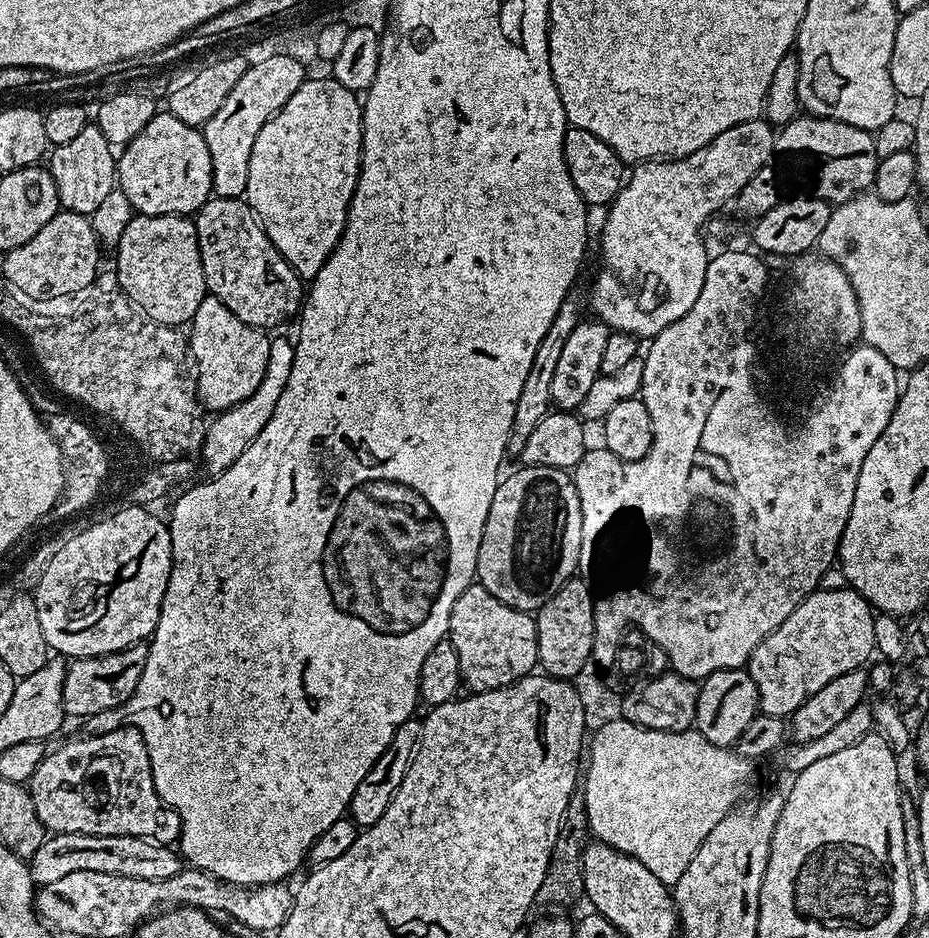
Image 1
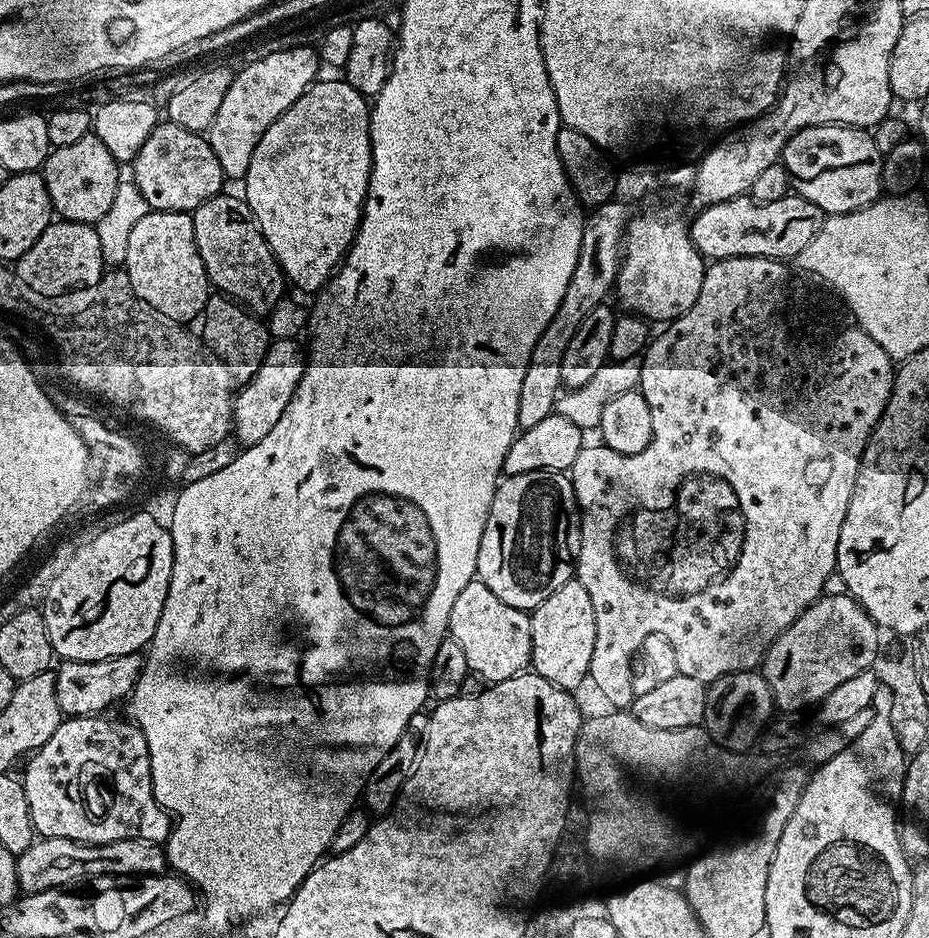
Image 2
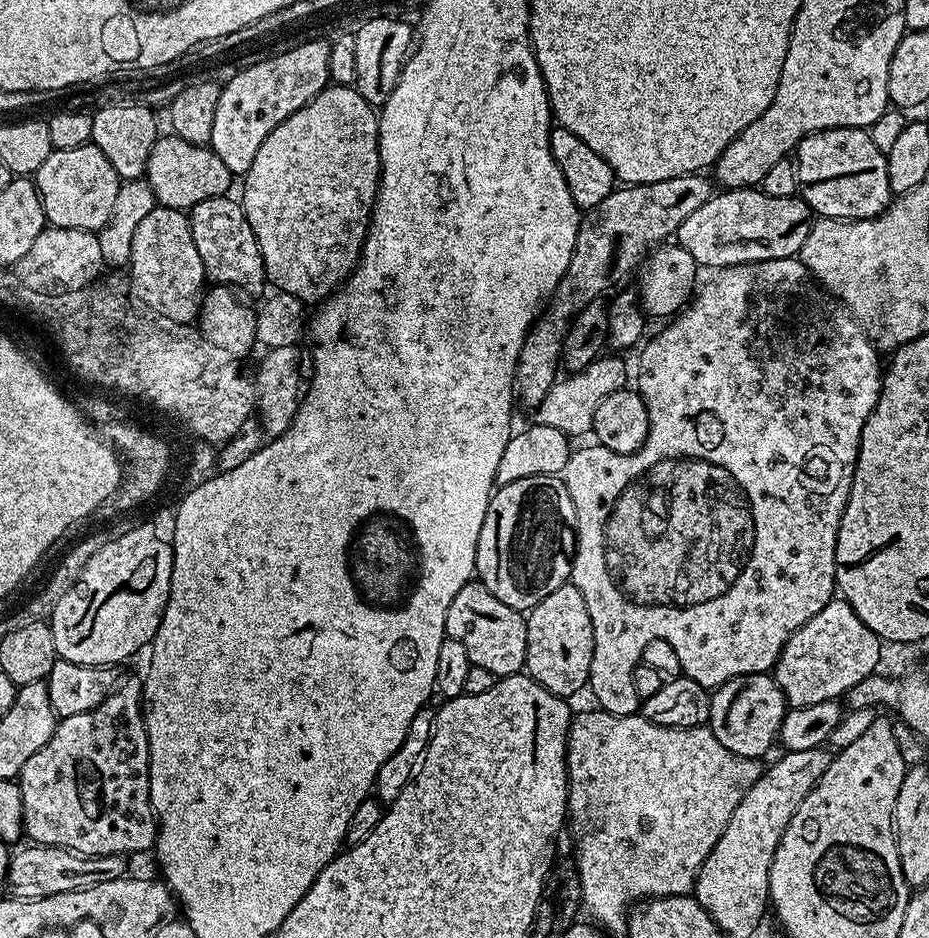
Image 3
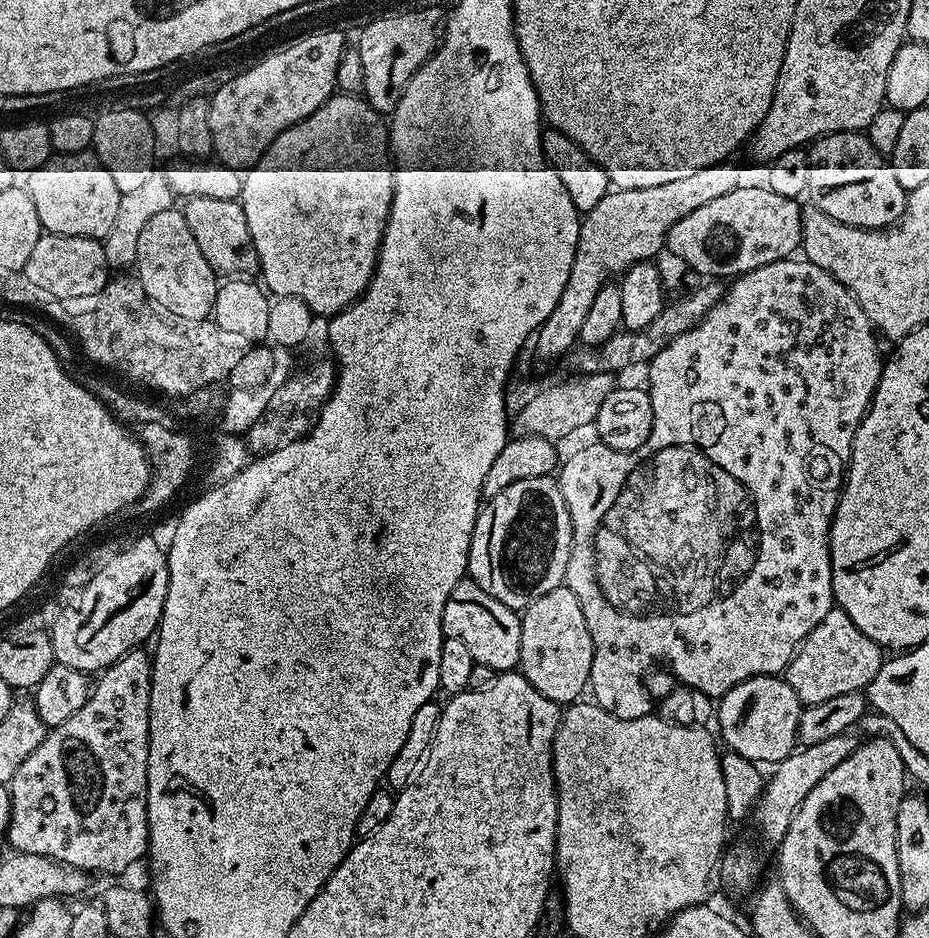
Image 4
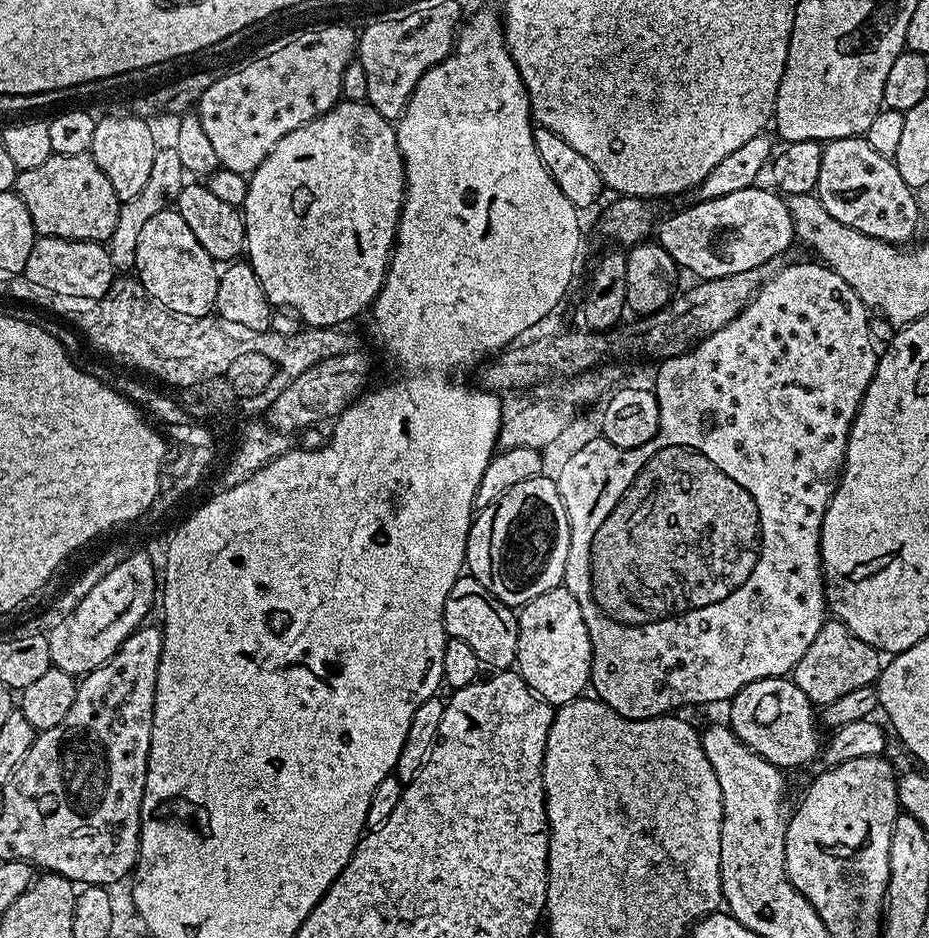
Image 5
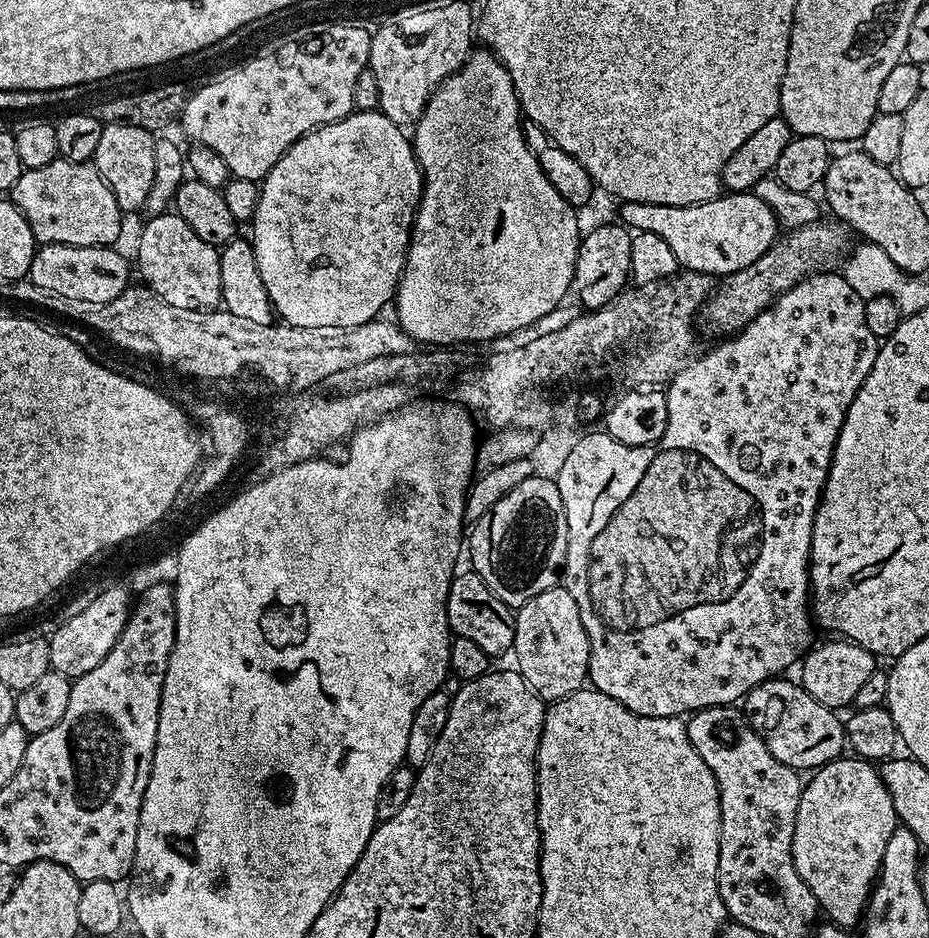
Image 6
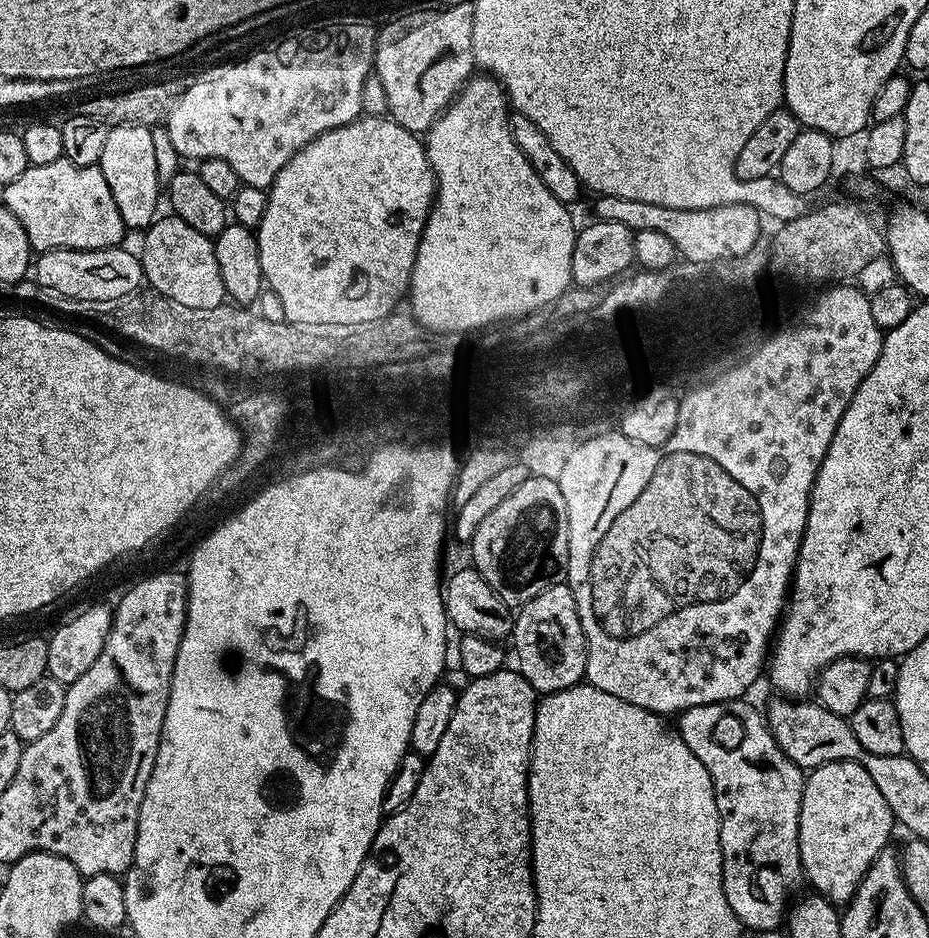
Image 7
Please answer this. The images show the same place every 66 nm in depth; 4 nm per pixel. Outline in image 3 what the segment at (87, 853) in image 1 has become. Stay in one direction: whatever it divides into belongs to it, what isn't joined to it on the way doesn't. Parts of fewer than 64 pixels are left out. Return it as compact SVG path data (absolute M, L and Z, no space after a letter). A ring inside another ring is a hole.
M45 844L24 847L17 847L8 858L6 887L11 895L18 898L46 898L50 894L62 894L66 890L82 890L98 882L110 882L126 872L126 860L122 856L81 856L68 848L55 848Z

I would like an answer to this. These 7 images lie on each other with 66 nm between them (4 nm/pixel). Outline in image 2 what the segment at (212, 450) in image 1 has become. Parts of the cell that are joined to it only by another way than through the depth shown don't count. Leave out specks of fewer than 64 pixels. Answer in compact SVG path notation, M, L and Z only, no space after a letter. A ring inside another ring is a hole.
M273 339L267 348L263 359L259 361L254 378L245 386L244 390L235 395L233 401L233 431L234 438L243 447L256 445L262 441L272 430L285 413L290 398L296 393L298 382L304 373L306 354L304 348L298 344L297 339Z

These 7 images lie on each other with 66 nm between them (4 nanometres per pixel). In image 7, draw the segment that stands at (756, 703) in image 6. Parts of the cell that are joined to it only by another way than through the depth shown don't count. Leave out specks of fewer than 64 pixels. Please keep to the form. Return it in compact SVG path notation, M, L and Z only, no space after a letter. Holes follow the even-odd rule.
M804 698L799 702L772 704L766 708L766 723L778 746L800 768L811 770L843 760L859 760L864 748L858 742L851 723L845 717L826 710L823 704Z

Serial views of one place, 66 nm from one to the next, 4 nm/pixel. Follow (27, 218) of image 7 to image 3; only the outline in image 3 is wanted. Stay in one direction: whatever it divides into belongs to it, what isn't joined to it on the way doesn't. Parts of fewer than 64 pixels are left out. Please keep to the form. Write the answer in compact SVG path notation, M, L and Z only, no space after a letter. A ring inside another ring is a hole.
M91 142L74 146L74 150L53 148L50 158L38 166L34 179L42 198L45 221L51 227L95 233L110 222L122 183L114 166L107 161L106 154L102 154L102 150Z

